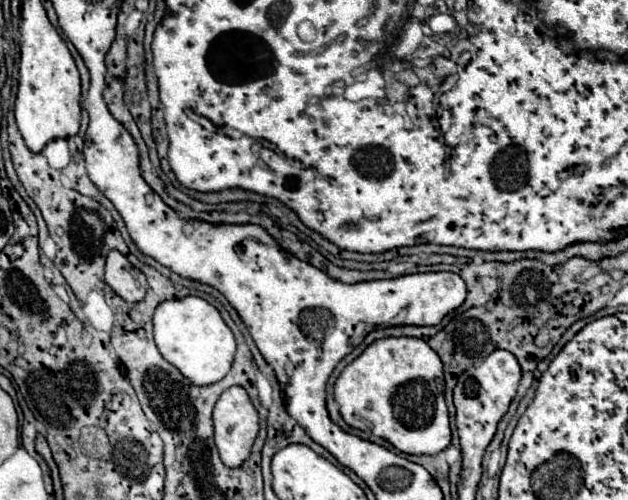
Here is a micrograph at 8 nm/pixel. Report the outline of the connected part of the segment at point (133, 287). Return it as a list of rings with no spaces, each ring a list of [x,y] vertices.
[[[112,250],[106,258],[106,284],[126,302],[134,304],[146,296],[146,276],[134,268],[128,258]]]

